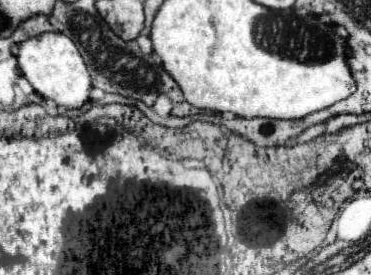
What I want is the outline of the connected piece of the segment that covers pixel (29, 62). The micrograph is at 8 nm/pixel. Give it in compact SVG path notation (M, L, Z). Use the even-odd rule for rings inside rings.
M47 32L21 42L17 48L17 62L23 76L31 82L31 86L43 98L51 98L57 106L71 110L71 108L81 108L89 102L91 76L87 72L83 56L79 54L79 48L65 34Z

